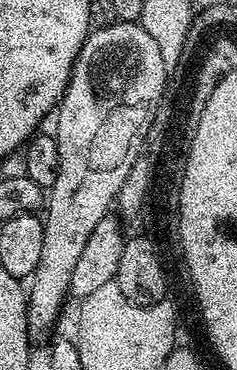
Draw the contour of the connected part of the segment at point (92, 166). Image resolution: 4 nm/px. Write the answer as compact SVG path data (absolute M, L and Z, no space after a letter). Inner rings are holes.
M114 20L114 25L105 25L102 29L94 28L89 36L85 38L81 44L79 55L73 64L73 70L69 76L69 86L65 88L65 93L61 97L59 104L55 109L55 118L57 117L57 129L55 128L55 136L57 138L57 150L59 151L59 167L57 168L57 178L53 184L53 188L47 193L47 208L43 213L45 230L43 231L43 259L39 259L39 267L35 276L32 278L31 284L28 286L28 311L27 319L29 320L30 334L45 333L57 321L57 316L61 313L61 304L64 303L65 297L70 296L69 284L71 283L71 271L75 271L75 263L79 263L79 255L83 255L83 247L87 247L87 239L91 239L91 231L95 231L95 226L104 219L110 216L111 210L115 205L115 198L120 191L124 180L131 177L132 165L140 156L140 148L142 142L141 137L145 137L145 125L147 124L147 115L152 115L153 105L156 97L161 97L161 87L166 84L166 70L163 65L163 59L157 53L156 43L151 39L137 21L121 21Z

